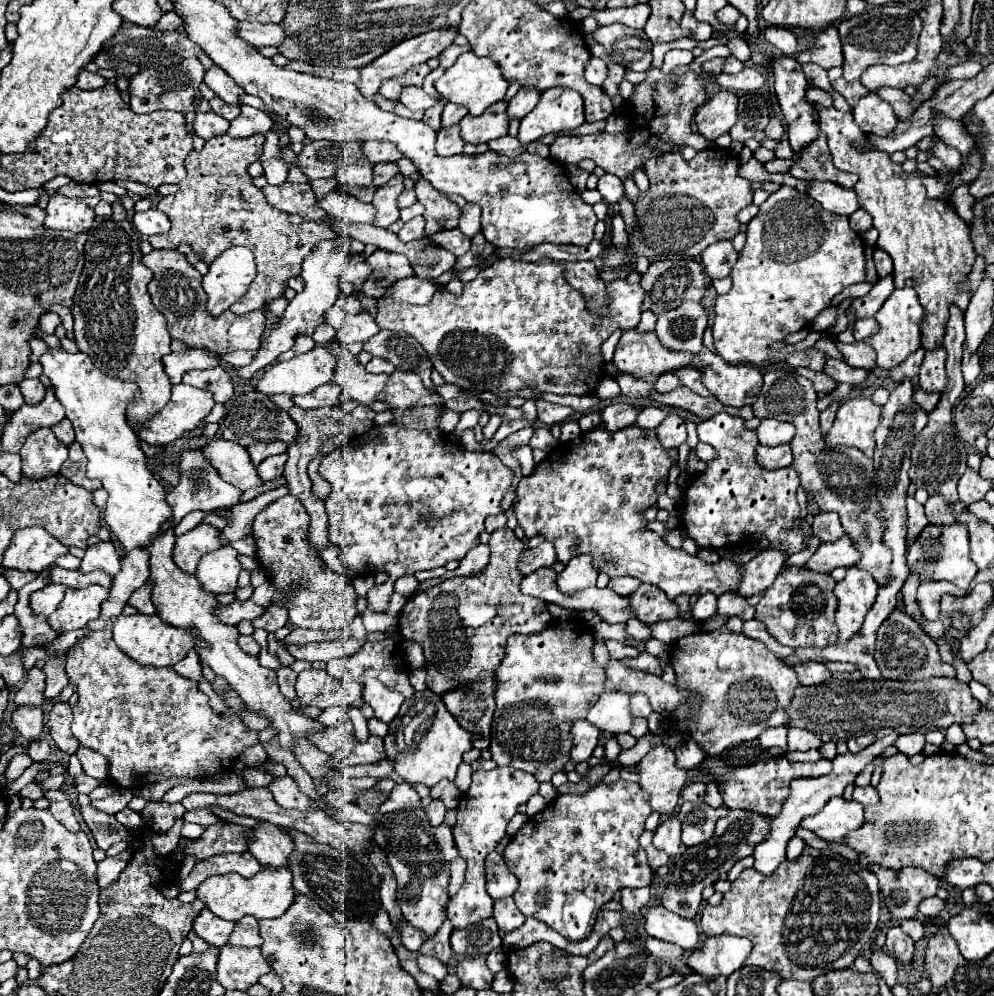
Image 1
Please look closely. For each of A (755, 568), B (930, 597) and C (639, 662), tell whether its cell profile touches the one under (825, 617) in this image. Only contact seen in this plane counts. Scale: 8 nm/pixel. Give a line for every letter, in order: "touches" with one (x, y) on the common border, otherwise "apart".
A: touches (774, 579)
B: apart
C: apart

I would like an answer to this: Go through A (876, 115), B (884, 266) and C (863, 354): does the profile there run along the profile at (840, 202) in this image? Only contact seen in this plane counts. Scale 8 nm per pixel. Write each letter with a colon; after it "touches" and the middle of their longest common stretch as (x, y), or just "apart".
A: apart
B: apart
C: apart

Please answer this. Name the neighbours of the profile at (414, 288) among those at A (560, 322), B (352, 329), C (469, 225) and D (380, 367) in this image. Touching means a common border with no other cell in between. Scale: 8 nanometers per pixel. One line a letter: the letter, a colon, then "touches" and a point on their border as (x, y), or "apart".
A: touches (411, 303)
B: apart
C: apart
D: apart

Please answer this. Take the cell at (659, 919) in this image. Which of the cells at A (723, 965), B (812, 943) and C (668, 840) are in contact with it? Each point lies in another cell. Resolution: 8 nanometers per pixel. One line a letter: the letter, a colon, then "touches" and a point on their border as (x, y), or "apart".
A: touches (697, 948)
B: touches (698, 926)
C: apart

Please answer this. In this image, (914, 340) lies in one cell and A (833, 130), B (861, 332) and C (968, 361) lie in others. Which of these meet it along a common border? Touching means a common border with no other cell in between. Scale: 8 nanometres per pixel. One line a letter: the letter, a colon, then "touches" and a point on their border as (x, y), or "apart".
A: touches (919, 301)
B: touches (877, 330)
C: apart

